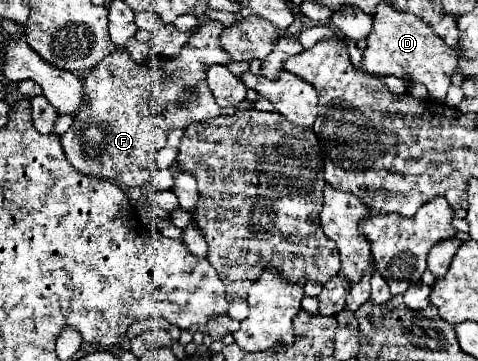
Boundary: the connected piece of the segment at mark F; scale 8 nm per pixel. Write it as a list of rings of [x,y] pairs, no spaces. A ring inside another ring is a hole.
[[[217,21],[205,23],[175,57],[138,64],[123,49],[105,57],[83,81],[87,105],[75,113],[73,125],[61,135],[69,163],[83,175],[101,177],[125,187],[143,187],[151,181],[153,167],[149,165],[155,151],[165,147],[169,131],[187,129],[195,121],[221,115],[206,77],[209,65],[229,63],[229,57],[217,49],[217,33],[221,29],[223,25]]]

